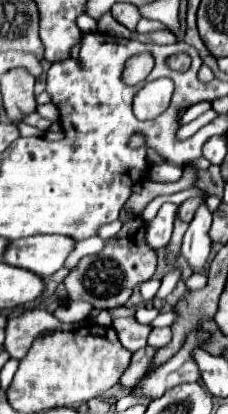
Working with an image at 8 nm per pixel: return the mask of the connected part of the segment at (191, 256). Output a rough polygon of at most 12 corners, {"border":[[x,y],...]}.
{"border":[[204,204],[184,234],[182,256],[192,274],[212,252],[212,214]]}

